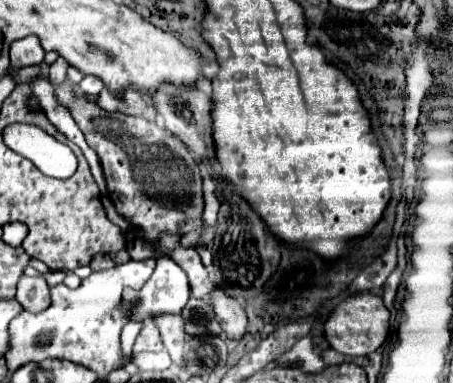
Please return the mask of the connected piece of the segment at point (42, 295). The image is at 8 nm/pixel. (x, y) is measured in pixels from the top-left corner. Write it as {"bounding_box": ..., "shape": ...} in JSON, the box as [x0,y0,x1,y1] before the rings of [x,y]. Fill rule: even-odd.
{"bounding_box":[17,275,49,313],"shape":[[[23,275],[17,285],[17,301],[29,313],[41,313],[49,307],[49,285],[43,277]]]}

